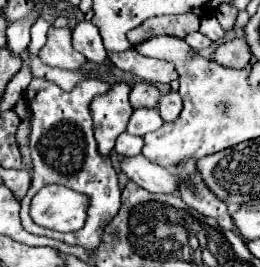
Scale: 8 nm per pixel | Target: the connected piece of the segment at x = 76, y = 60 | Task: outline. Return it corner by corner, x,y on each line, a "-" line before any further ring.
53,25
48,30
46,45
38,51
38,57
44,65
60,69
82,69
88,63
88,59
72,47
72,31

